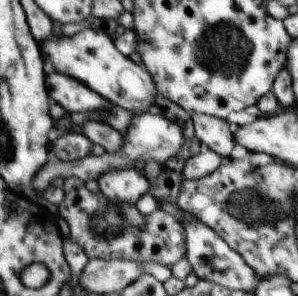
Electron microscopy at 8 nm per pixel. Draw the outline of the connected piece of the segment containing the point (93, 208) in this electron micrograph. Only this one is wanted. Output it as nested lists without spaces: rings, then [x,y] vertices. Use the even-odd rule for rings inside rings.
[[[75,177],[63,179],[63,200],[57,205],[57,216],[67,223],[70,239],[89,259],[123,259],[151,261],[166,267],[176,263],[185,252],[183,227],[173,215],[157,208],[147,215],[137,211],[133,203],[115,206],[101,192],[91,193],[84,181]]]

